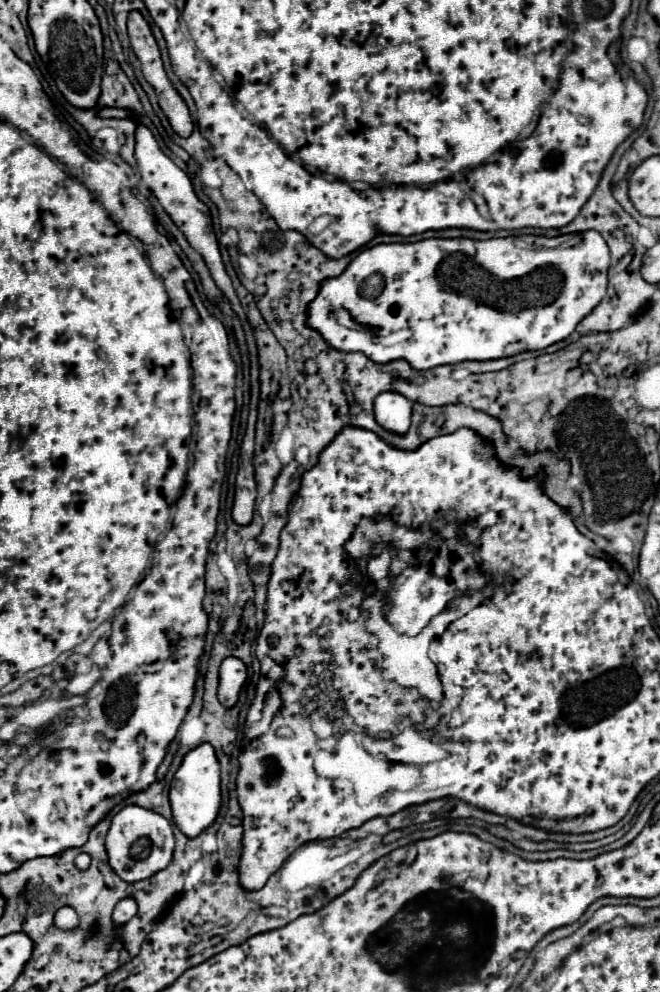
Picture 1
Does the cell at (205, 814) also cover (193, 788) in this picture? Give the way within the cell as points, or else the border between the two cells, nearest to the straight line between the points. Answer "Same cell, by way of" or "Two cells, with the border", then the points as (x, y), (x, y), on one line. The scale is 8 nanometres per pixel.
Same cell, by way of (201, 801)

